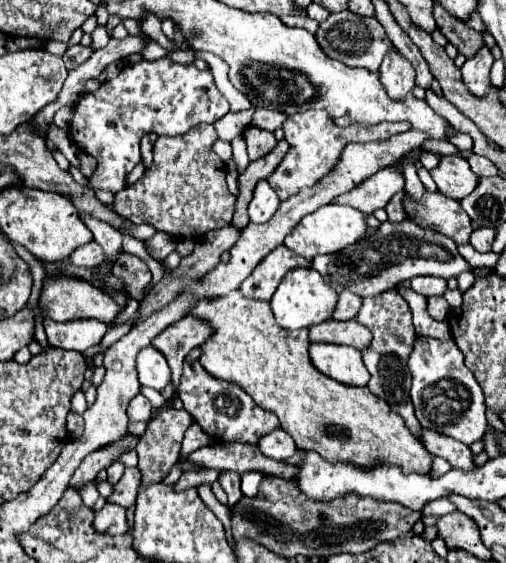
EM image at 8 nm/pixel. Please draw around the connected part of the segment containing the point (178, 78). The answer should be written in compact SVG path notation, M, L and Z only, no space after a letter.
M166 56L166 58L154 60L154 62L142 60L138 64L126 66L116 78L104 82L96 92L84 92L74 108L70 136L74 138L74 144L80 150L84 150L86 154L90 154L98 160L98 168L88 182L94 188L116 194L124 188L126 174L140 162L140 138L144 134L148 134L148 132L156 132L156 134L164 134L164 136L186 134L188 130L192 130L194 126L198 126L202 122L214 124L228 112L230 112L230 104L218 92L210 70L198 70L194 64L182 66L182 64L172 62Z

